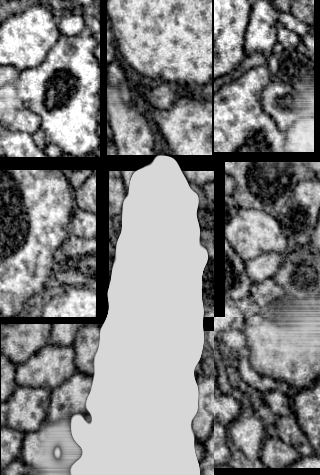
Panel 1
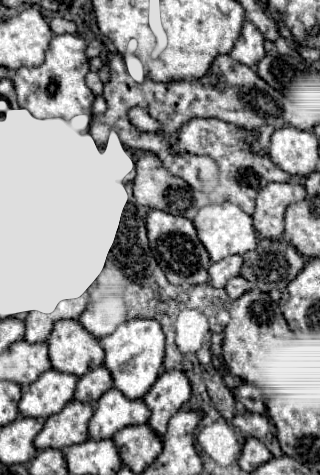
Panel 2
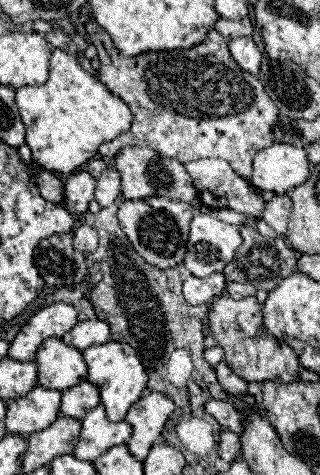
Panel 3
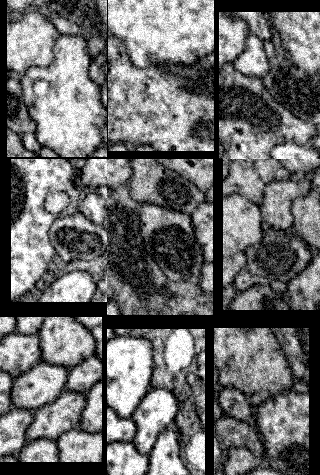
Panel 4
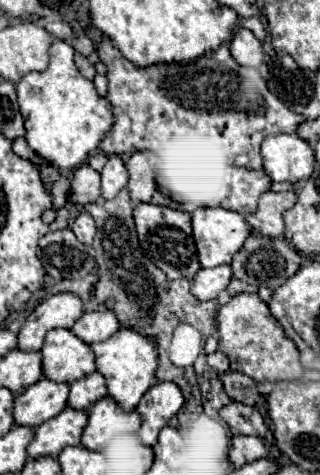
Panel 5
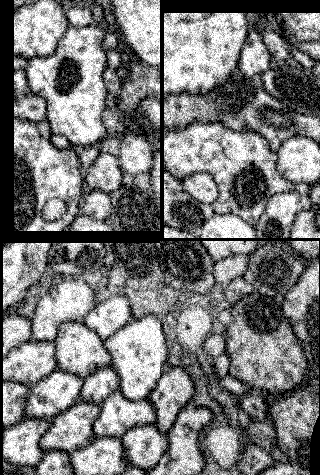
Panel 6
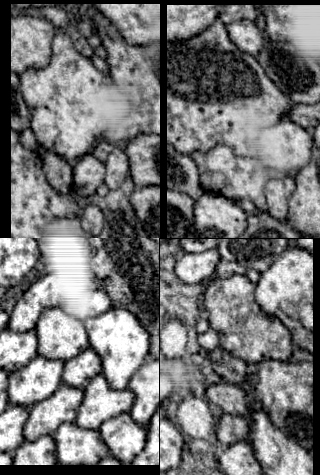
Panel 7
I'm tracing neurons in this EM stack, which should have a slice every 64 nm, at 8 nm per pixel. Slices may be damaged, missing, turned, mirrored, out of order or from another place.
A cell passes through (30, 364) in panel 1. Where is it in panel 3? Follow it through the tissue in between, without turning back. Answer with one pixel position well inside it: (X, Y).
(6, 380)

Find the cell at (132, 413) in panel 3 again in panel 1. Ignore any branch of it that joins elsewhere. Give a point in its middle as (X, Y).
(206, 399)

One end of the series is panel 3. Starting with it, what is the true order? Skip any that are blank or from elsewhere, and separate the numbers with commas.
3, 7, 5, 4, 2, 6, 1

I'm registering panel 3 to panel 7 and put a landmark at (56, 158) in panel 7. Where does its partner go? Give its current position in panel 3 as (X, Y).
(51, 171)

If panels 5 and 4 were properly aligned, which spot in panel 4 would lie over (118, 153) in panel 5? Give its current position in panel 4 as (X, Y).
(119, 145)

